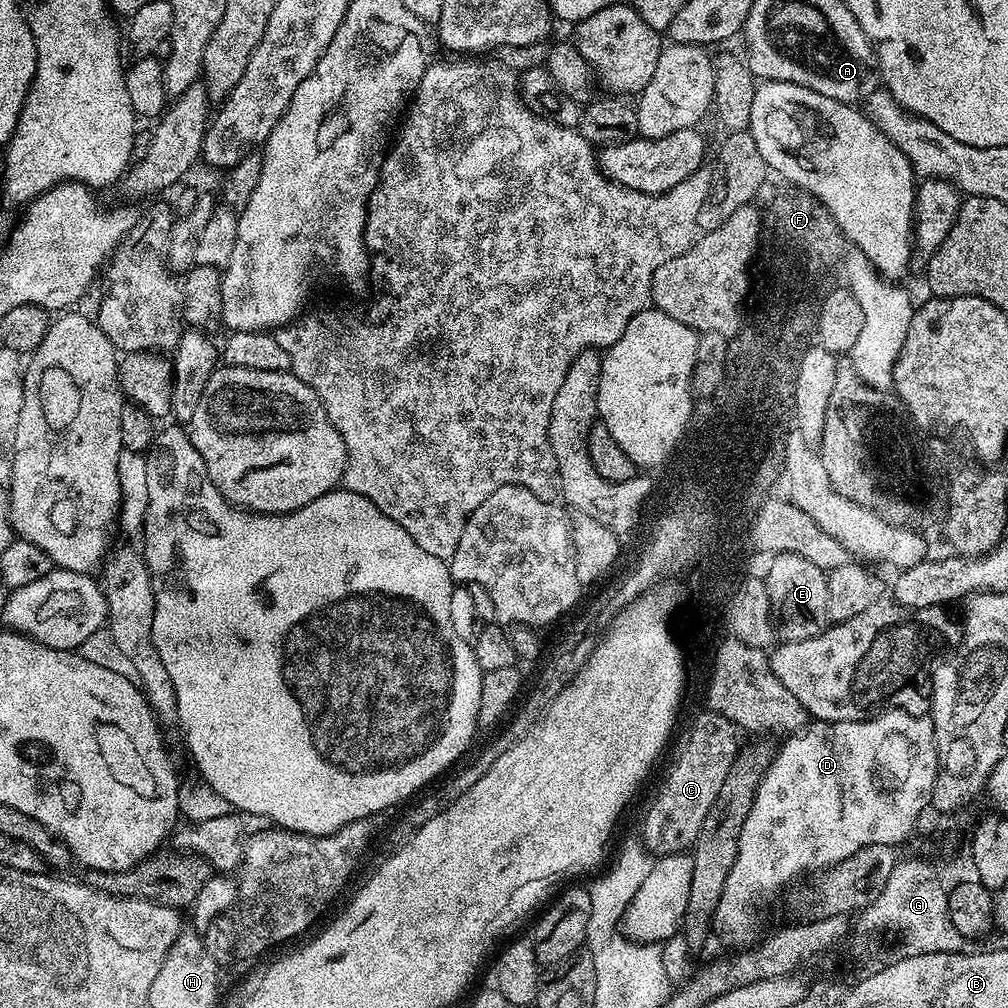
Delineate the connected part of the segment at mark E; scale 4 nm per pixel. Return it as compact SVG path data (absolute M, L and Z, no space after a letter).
M777 552L771 557L768 573L762 579L766 586L766 598L770 600L770 610L777 637L781 641L805 640L824 631L830 621L826 614L825 569L814 566L806 558L789 552Z

